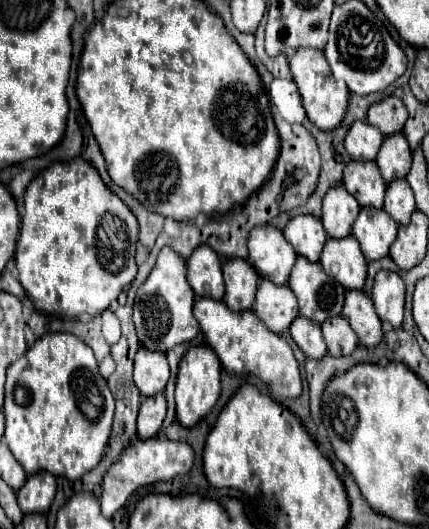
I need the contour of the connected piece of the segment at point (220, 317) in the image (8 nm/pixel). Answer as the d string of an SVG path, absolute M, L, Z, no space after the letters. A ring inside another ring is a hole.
M200 298L194 304L194 316L206 336L206 344L216 352L222 368L228 374L258 376L268 386L270 398L280 402L286 398L298 398L302 394L302 378L290 344L282 336L270 332L252 310L232 312L224 302Z

